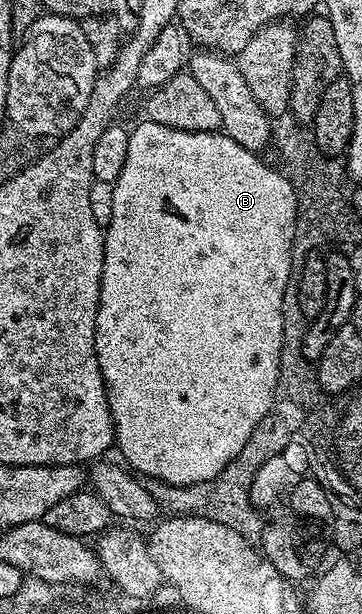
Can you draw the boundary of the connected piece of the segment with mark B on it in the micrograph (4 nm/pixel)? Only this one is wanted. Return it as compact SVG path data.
M145 119L135 129L129 131L130 146L126 150L126 166L122 166L122 174L118 174L116 183L112 185L114 194L114 214L110 214L110 222L104 228L104 261L102 262L102 282L100 283L100 305L98 306L98 318L96 319L96 353L98 354L98 366L102 370L104 385L108 391L108 405L112 411L112 427L114 429L114 444L125 456L127 467L135 470L141 477L160 480L170 485L195 485L212 480L219 472L241 453L243 446L249 441L248 432L253 433L253 427L260 416L264 417L264 408L268 408L268 396L272 396L274 386L279 384L278 363L276 352L280 352L280 320L282 318L282 298L290 286L294 276L292 267L292 239L294 238L294 226L296 225L296 195L292 189L292 181L283 171L271 168L257 153L246 150L234 142L234 138L224 135L223 131L215 132L187 132L186 130L174 130L170 126L158 126L153 120Z

